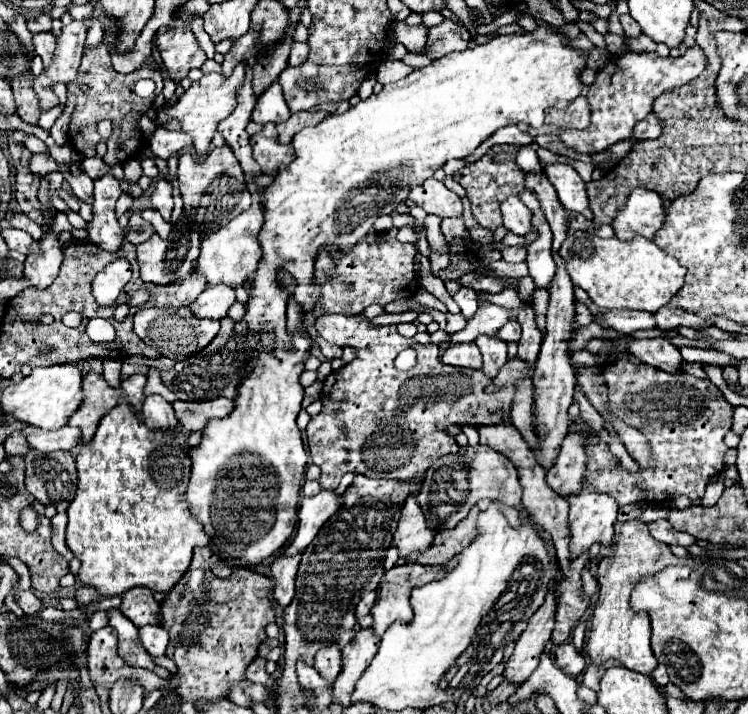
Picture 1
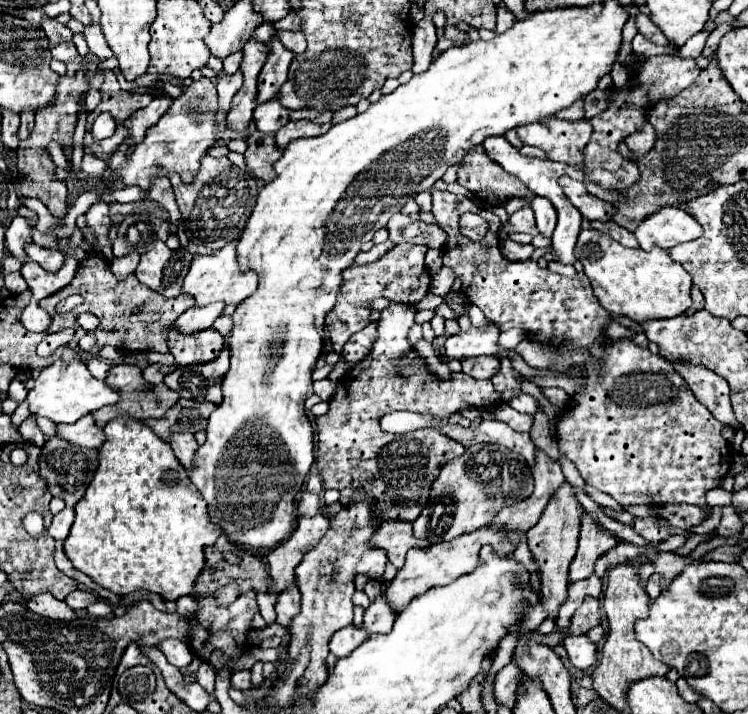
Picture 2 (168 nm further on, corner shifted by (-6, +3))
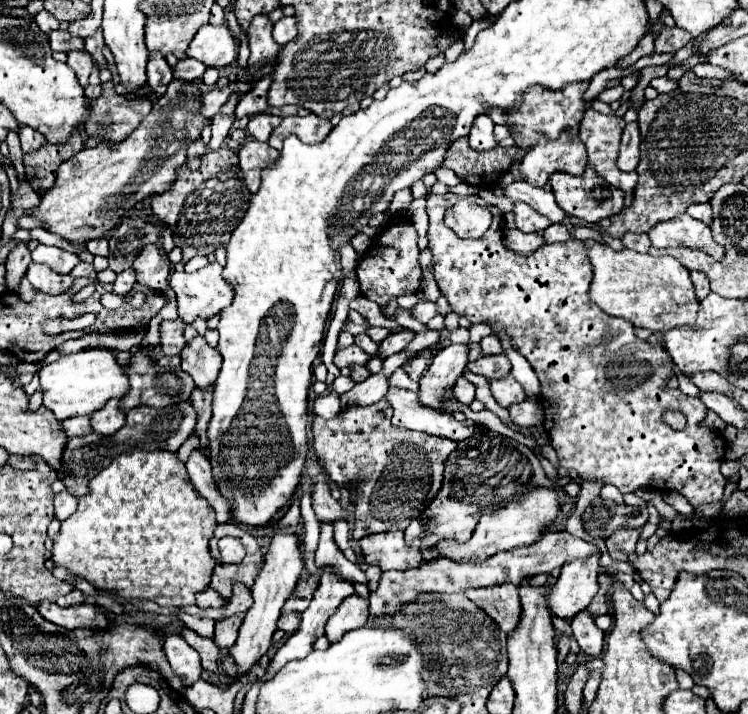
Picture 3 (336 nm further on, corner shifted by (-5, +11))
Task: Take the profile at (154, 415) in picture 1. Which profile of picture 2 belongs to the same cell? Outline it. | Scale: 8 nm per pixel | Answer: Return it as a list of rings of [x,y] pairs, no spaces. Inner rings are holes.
[[[171,432],[169,434],[169,440],[167,444],[173,448],[175,456],[179,458],[179,462],[183,466],[187,466],[187,470],[191,468],[191,460],[193,460],[193,454],[195,454],[195,448],[199,446],[193,438],[191,432]]]

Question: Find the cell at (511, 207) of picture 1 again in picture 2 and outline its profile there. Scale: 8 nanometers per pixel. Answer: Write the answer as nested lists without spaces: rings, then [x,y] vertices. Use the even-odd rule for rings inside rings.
[[[523,206],[521,210],[517,210],[508,223],[503,225],[503,229],[507,234],[527,233],[531,236],[537,236],[537,226],[535,226],[535,214],[529,206]]]

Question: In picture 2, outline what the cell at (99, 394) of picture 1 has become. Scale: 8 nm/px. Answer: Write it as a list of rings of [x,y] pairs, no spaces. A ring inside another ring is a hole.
[[[117,364],[111,368],[107,380],[105,380],[111,388],[117,390],[117,394],[121,396],[119,398],[119,404],[113,404],[113,406],[107,406],[107,408],[99,408],[95,412],[91,412],[91,416],[95,418],[95,424],[99,428],[103,428],[107,424],[107,420],[111,420],[113,416],[121,416],[121,414],[129,414],[137,420],[145,420],[145,418],[161,418],[179,398],[177,392],[171,392],[165,384],[163,384],[163,394],[161,390],[151,390],[151,392],[143,392],[143,386],[145,386],[145,380],[143,376],[139,374],[139,366],[133,366],[133,364]]]

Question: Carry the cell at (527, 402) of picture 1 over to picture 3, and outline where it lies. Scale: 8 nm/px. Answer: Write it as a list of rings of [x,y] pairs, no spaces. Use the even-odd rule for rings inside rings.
[[[524,400],[521,403],[512,404],[508,407],[508,412],[518,426],[538,426],[544,420],[544,411],[540,402],[536,400]]]

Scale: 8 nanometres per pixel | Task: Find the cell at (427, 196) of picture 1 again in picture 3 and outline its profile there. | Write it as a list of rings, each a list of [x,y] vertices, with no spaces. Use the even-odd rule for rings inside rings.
[[[452,192],[442,196],[428,194],[428,248],[432,252],[434,280],[458,316],[466,316],[472,324],[484,322],[492,328],[504,330],[512,348],[530,362],[540,380],[544,428],[558,452],[560,466],[576,470],[582,480],[604,480],[606,484],[616,486],[622,494],[646,486],[660,492],[674,490],[694,508],[722,500],[726,486],[726,478],[720,474],[720,462],[726,452],[724,438],[704,426],[702,420],[706,416],[706,406],[700,398],[690,398],[680,390],[660,388],[660,384],[672,376],[674,368],[668,352],[660,344],[638,340],[630,322],[604,314],[588,298],[592,264],[586,256],[584,242],[570,238],[566,242],[546,244],[530,256],[520,256],[502,244],[502,212],[478,196],[470,196],[470,200],[492,210],[494,222],[482,238],[464,240],[446,228],[442,220],[448,208],[458,200],[460,196]],[[668,408],[680,410],[688,418],[684,430],[676,432],[662,422],[662,414]]]

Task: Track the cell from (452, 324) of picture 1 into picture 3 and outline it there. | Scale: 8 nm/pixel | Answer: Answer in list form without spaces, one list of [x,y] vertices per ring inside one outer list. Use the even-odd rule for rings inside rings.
[[[418,300],[418,304],[414,306],[414,308],[410,308],[410,314],[416,318],[416,320],[420,320],[422,324],[426,324],[432,316],[436,316],[438,312],[436,312],[436,304],[434,302],[422,302],[422,300]]]

